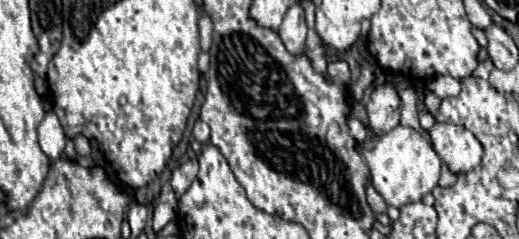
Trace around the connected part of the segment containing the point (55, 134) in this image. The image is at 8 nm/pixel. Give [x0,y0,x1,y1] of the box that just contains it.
[38,112,66,160]

